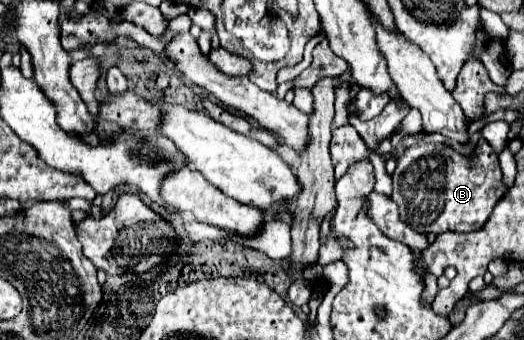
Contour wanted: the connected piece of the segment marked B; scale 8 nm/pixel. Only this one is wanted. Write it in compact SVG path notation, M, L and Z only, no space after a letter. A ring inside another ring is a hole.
M480 138L474 154L462 156L456 154L450 146L440 148L406 148L398 156L398 166L392 174L392 200L400 208L400 220L412 226L412 230L418 230L422 234L442 234L446 230L454 232L474 232L484 226L488 220L492 208L496 202L506 194L506 186L502 184L502 172L498 164L498 156L492 152L492 148L486 144L484 138Z

